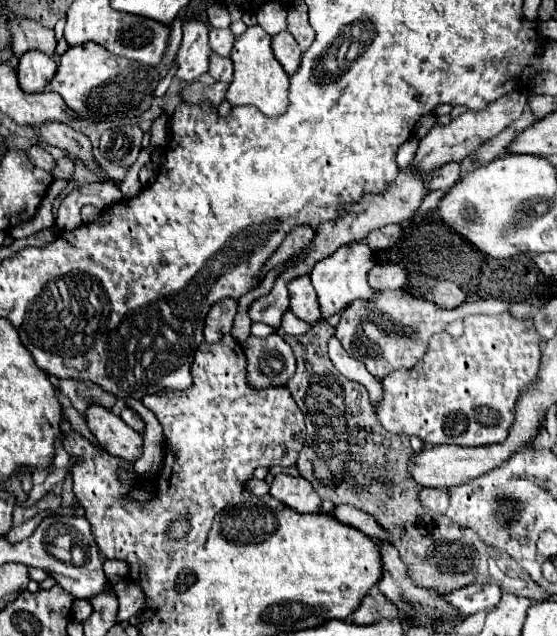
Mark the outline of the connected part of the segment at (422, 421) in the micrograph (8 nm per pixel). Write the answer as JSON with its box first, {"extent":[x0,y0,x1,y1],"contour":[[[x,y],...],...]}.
{"extent":[375,312,541,446],"contour":[[[511,312],[497,316],[475,314],[465,318],[465,332],[453,338],[447,332],[433,334],[425,356],[411,370],[395,370],[381,380],[383,398],[375,406],[375,414],[383,428],[399,436],[419,436],[425,444],[455,446],[487,446],[505,440],[515,420],[515,402],[521,388],[537,378],[537,362],[541,354],[541,338],[531,318],[515,318]]]}

